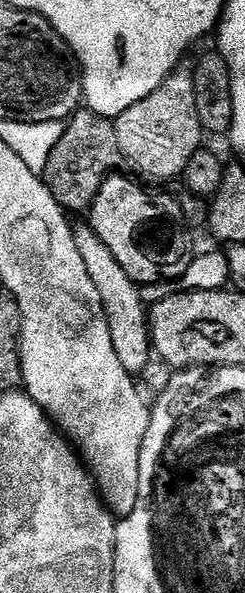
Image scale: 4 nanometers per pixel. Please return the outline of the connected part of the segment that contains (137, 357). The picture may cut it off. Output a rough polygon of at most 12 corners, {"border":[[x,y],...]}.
{"border":[[88,226],[76,250],[100,294],[120,366],[152,360],[148,305]]}

